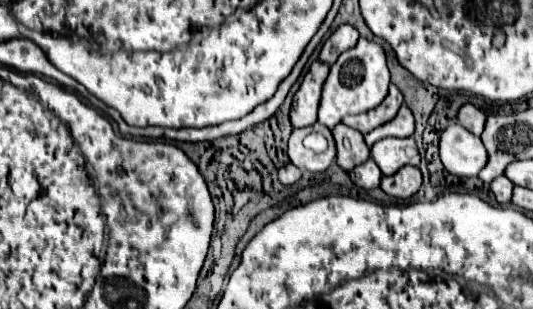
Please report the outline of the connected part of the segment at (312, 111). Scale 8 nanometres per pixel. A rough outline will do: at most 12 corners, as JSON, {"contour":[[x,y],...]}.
{"contour":[[316,60],[294,94],[294,128],[318,120],[330,64]]}

